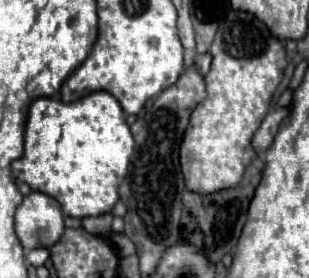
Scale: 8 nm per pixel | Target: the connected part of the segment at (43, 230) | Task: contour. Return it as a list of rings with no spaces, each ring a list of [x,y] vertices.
[[[32,191],[16,209],[16,233],[26,251],[50,249],[64,233],[64,215],[54,197]]]

